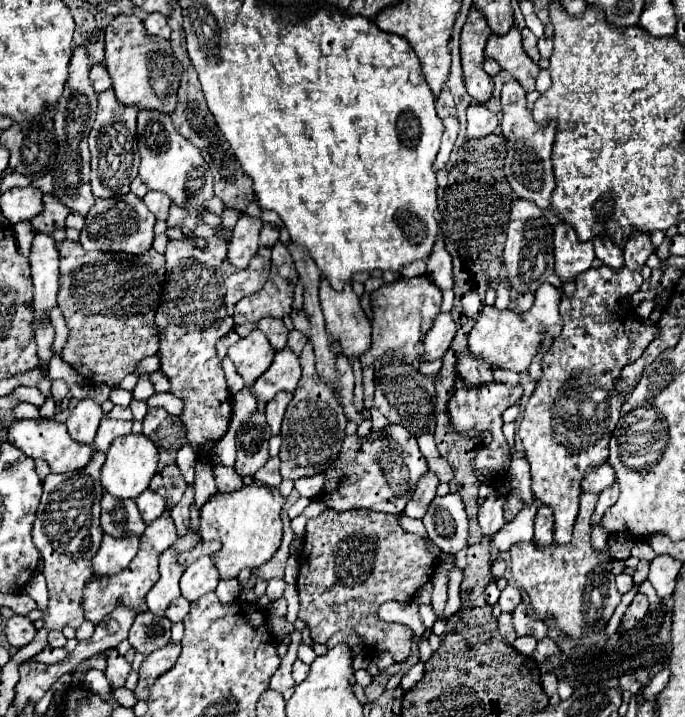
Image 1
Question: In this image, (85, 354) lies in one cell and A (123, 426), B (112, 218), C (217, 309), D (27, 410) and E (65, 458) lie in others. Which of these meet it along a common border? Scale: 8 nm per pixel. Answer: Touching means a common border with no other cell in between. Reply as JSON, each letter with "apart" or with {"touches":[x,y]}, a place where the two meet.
{"A":"apart","B":{"touches":[111,251]},"C":{"touches":[158,304]},"D":"apart","E":"apart"}

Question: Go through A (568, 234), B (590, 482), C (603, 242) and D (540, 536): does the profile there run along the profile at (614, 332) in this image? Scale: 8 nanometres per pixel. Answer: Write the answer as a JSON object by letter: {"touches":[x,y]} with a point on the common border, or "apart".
{"A":{"touches":[581,273]},"B":{"touches":[587,471]},"C":{"touches":[622,264]},"D":{"touches":[553,519]}}

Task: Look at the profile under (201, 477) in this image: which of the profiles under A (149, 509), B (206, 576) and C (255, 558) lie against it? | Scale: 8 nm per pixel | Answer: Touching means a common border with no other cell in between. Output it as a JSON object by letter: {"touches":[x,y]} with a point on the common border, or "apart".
{"A":"apart","B":"apart","C":{"touches":[208,499]}}

